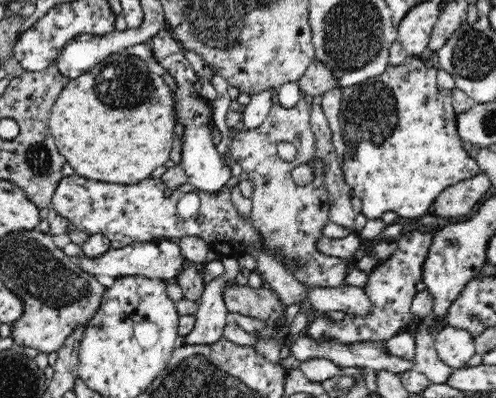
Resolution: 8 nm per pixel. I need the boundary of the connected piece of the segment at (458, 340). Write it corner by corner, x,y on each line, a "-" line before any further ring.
446,325
435,334
435,349
444,364
452,369
463,368
474,356
474,336
467,330

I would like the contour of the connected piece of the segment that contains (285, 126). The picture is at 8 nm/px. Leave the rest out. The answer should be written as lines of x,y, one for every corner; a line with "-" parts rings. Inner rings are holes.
300,100
294,108
283,108
274,104
270,110
267,120
256,130
247,130
238,132
228,150
228,157
233,161
237,161
242,165
242,169
248,178
254,183
254,190
250,199
252,199
251,218
254,227
258,233
262,235
264,244
268,248
277,250
279,254
283,254
286,258
297,260
303,264
303,269
298,269
295,272
295,277
310,288
316,287
336,287
344,284
344,279
347,276
348,266
344,259
336,258
333,256
326,256
318,249
316,249
316,240
323,236
323,228
330,223
329,214
329,196
328,189
326,188
326,165
324,162
315,160
316,158
316,135
312,131
310,125
311,106
306,104
305,100
-
280,142
292,143
296,147
296,157
291,162
282,160
277,152
277,144
-
314,161
316,163
314,180
306,186
297,185
292,178
292,169
300,164
307,164

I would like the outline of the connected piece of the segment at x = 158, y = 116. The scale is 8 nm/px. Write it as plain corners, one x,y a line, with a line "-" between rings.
118,53
111,54
88,73
69,79
53,105
49,130
59,154
71,164
78,176
131,185
148,178
152,170
169,160
170,149
174,144
174,128
177,126
174,102
174,92
164,83
162,76
150,72
145,61
119,56

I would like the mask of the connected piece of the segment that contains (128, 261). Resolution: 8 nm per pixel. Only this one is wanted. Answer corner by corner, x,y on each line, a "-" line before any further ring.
164,238
156,242
132,243
131,245
119,249
111,248
108,252
96,258
88,258
82,253
80,257
75,260
92,275
106,274
106,276
118,278
118,276
140,274
148,278
159,278
171,282
174,281
178,272
182,272
182,264
184,264
185,259
179,244
175,240

